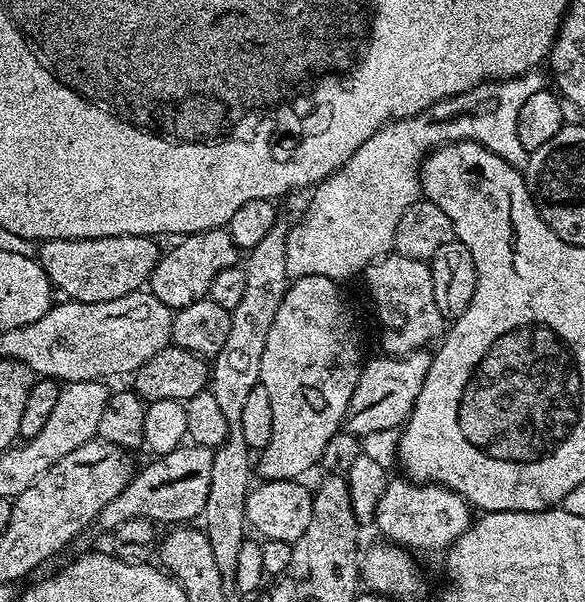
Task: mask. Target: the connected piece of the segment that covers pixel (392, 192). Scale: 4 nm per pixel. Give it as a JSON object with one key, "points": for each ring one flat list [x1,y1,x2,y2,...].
{"points":[[530,71,522,73,520,77,487,81,484,85,470,89,468,93,456,93,453,97,437,101,414,117,403,117,377,129,346,161,337,166,330,177,320,181,312,190,313,198,305,209,305,218,298,223,297,229,296,225,290,228,287,235,287,271,290,278,323,275,341,283,344,282,344,277,353,277,356,273,358,276,368,265,386,256,393,249,395,227,399,227,403,211,407,211,411,203,419,200,419,162,424,154,436,149,438,145,451,141,478,141,483,147,495,151,499,159,511,163,511,167,524,170,529,161,530,150,519,143,519,107,523,107,523,103,527,103,527,99,531,99,535,91,546,88,547,77,542,73]]}

